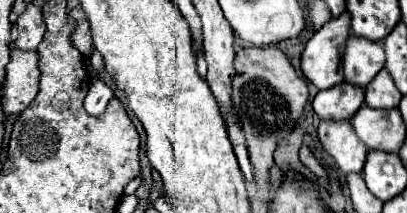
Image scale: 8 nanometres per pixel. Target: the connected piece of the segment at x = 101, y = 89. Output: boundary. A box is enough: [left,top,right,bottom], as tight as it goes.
[85,79,113,117]

